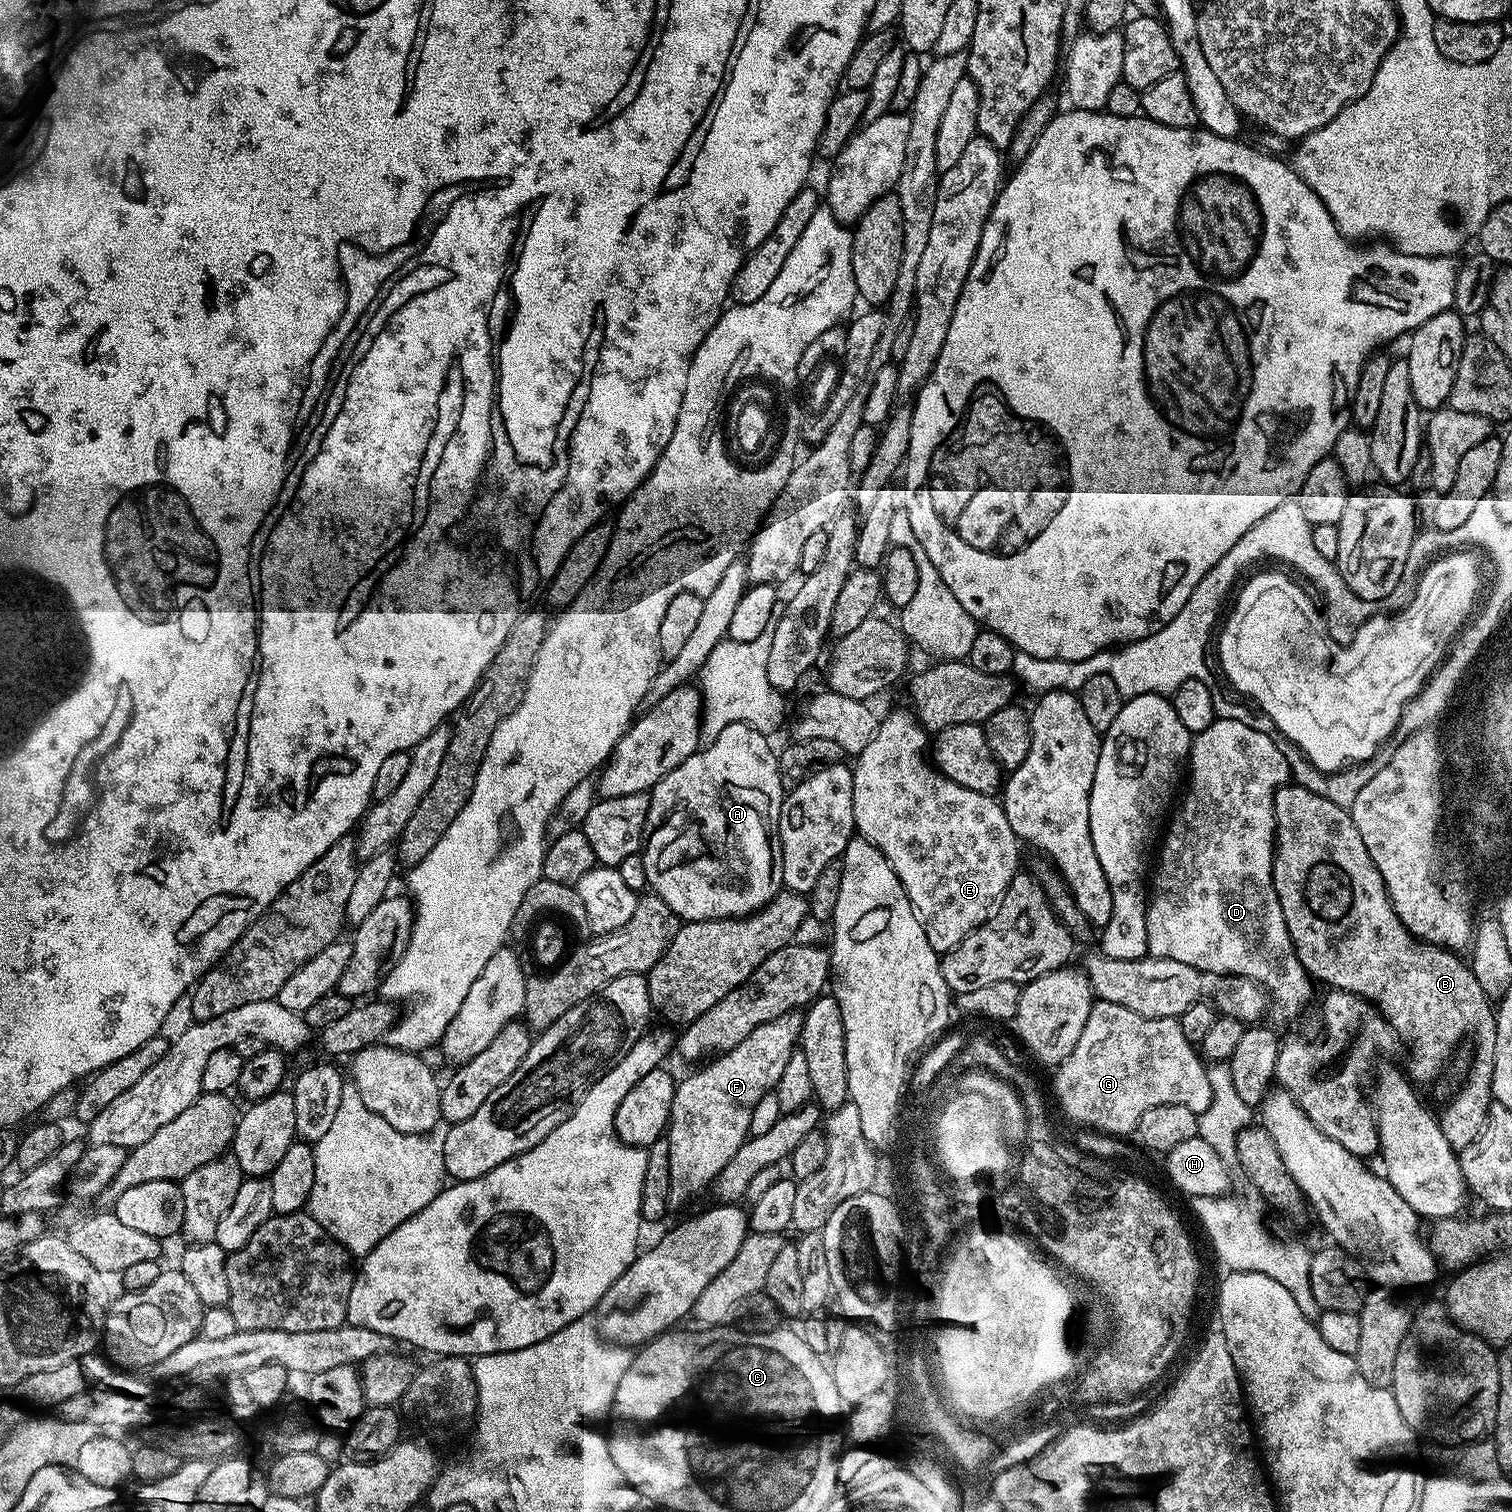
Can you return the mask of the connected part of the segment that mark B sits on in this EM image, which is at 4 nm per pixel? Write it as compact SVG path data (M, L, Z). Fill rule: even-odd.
M1295 782L1285 784L1283 788L1276 792L1276 842L1272 857L1272 881L1274 882L1274 890L1280 899L1282 914L1286 918L1288 933L1292 939L1292 944L1296 947L1296 957L1302 962L1304 969L1313 981L1320 983L1321 980L1322 983L1328 984L1324 986L1332 990L1353 992L1376 1005L1377 1010L1384 1015L1384 1019L1388 1021L1388 1025L1391 1026L1397 1037L1403 1043L1405 1040L1412 1047L1412 1061L1409 1062L1408 1068L1406 1067L1406 1072L1417 1085L1434 1079L1443 1070L1444 1063L1451 1058L1452 1051L1459 1046L1460 1039L1464 1035L1472 1036L1473 1042L1476 1043L1476 1053L1472 1056L1472 1069L1469 1070L1468 1077L1465 1078L1464 1085L1460 1088L1460 1093L1441 1112L1438 1112L1440 1129L1442 1134L1446 1134L1446 1142L1450 1142L1450 1146L1457 1150L1470 1146L1470 1142L1474 1142L1474 1138L1478 1138L1478 1134L1484 1128L1484 1123L1488 1117L1488 1108L1494 1102L1492 1099L1492 1079L1494 1078L1494 1050L1496 1049L1494 1004L1490 997L1483 992L1482 986L1478 984L1471 967L1465 961L1463 964L1456 957L1459 955L1455 951L1441 948L1438 944L1425 944L1423 939L1417 938L1405 928L1404 923L1397 916L1391 900L1388 899L1388 890L1384 886L1384 879L1380 877L1379 870L1374 866L1374 862L1366 850L1366 842L1362 842L1362 834L1358 834L1358 826L1354 826L1351 811L1347 807L1335 805L1334 802L1304 789L1302 785Z

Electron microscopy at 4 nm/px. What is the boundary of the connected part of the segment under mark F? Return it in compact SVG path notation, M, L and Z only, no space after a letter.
M797 1010L781 1014L770 1022L762 1022L762 1026L750 1030L738 1046L719 1053L708 1062L713 1064L705 1063L700 1066L705 1068L690 1073L677 1083L666 1129L670 1146L669 1209L682 1207L703 1188L704 1191L711 1189L722 1172L722 1166L738 1154L750 1135L754 1106L775 1089L790 1056L798 1051L803 1021L803 1011Z

